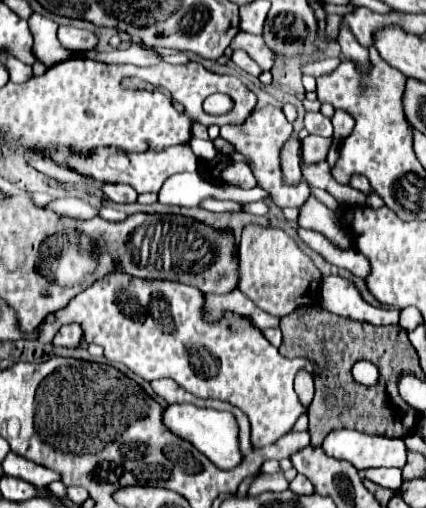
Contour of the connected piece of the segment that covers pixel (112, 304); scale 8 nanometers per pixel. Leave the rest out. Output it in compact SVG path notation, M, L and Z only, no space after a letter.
M117 270L109 272L101 280L95 280L89 288L79 292L75 298L71 298L67 306L51 312L37 328L37 342L51 344L59 328L65 324L81 324L85 342L103 346L107 360L125 364L145 380L173 378L181 388L199 398L225 400L237 406L247 414L251 422L251 444L255 448L275 444L285 432L291 432L297 418L307 412L307 406L301 404L293 388L295 374L303 369L315 378L315 374L319 372L307 358L283 358L279 350L263 336L261 328L257 328L255 322L247 316L227 312L219 320L209 322L205 318L205 296L201 294L201 290L181 282L145 280Z

